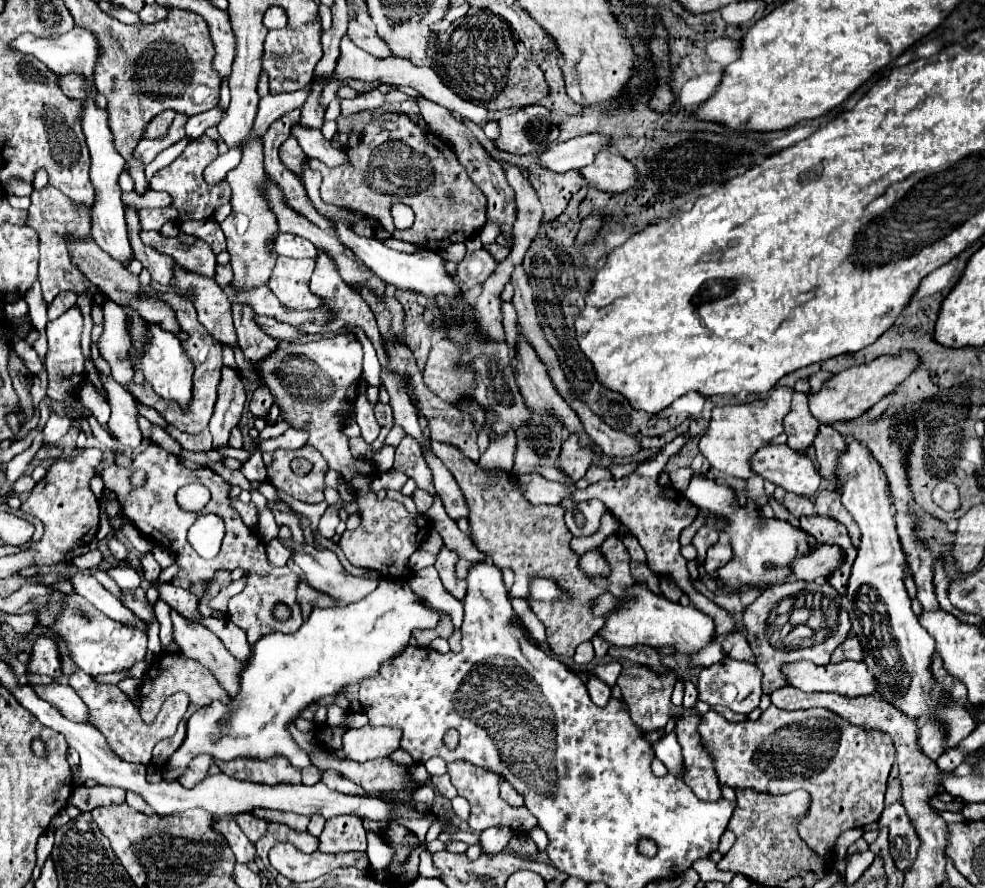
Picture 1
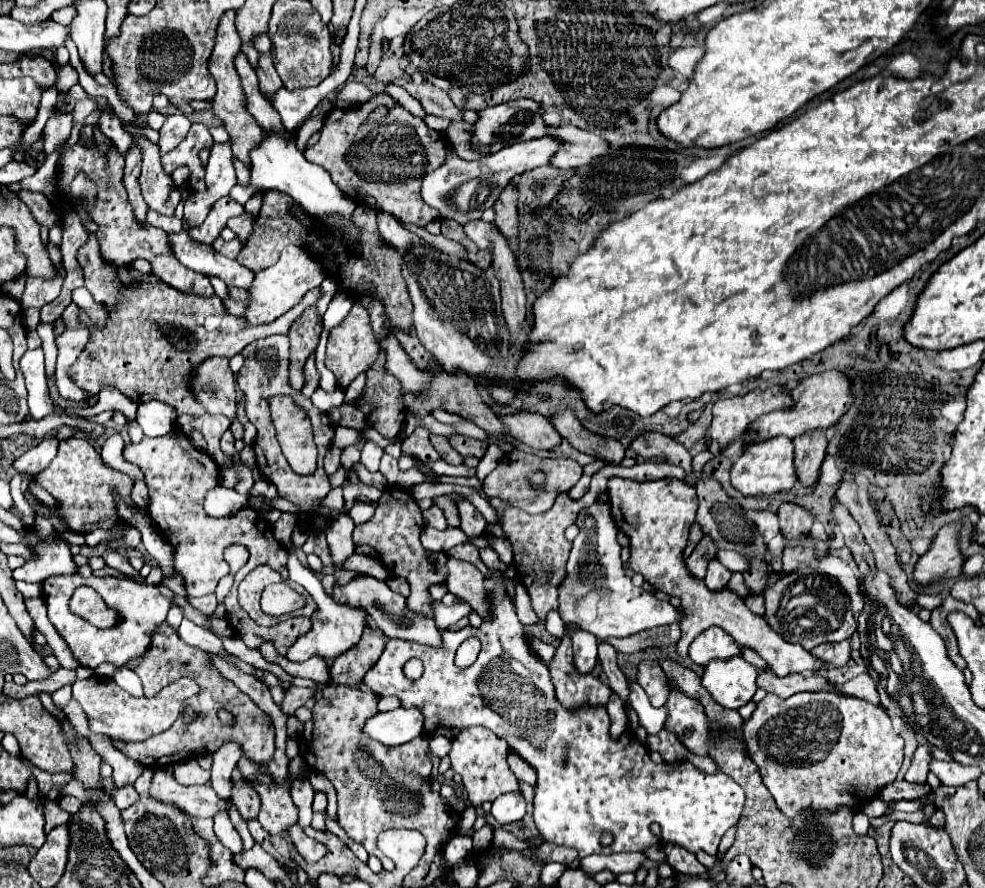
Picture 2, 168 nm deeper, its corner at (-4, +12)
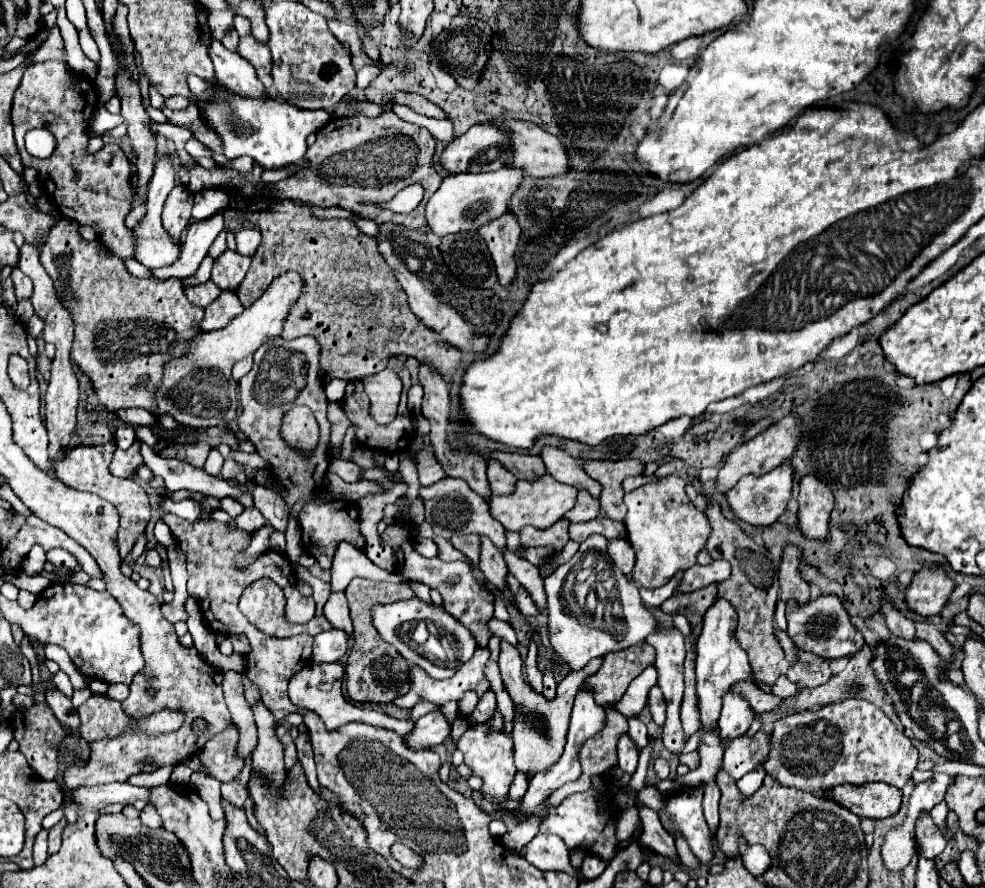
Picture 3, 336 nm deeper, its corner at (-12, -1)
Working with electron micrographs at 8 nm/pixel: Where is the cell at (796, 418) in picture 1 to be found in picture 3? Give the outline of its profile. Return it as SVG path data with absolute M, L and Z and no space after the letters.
M804 476L800 480L798 504L802 532L808 538L826 538L830 530L830 512L834 506L834 494L830 492L830 486L816 476Z

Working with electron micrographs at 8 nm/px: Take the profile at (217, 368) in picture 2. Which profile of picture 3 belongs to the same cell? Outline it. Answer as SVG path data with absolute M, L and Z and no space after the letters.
M284 272L272 280L270 288L226 328L198 336L194 344L180 356L164 366L162 386L158 396L158 416L170 414L180 424L192 428L212 428L230 424L238 414L238 382L232 378L232 366L246 356L252 356L266 340L282 334L282 324L290 316L294 300L302 294L302 278L298 272Z

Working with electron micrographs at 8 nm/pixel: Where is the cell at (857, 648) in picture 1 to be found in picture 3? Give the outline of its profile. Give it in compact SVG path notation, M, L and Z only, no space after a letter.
M812 660L812 662L796 662L786 672L788 680L798 682L806 688L814 688L826 684L832 678L830 660Z

